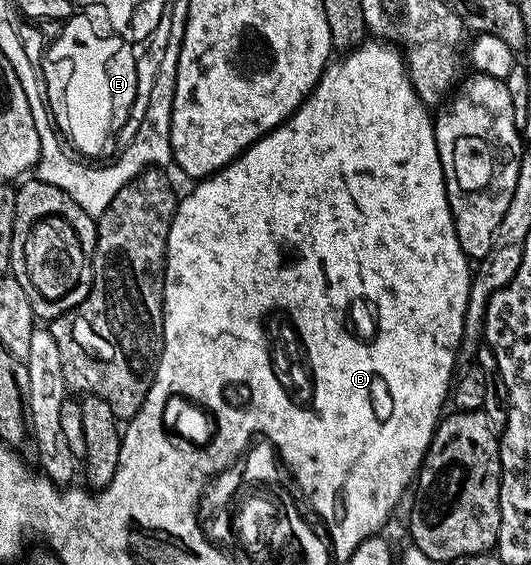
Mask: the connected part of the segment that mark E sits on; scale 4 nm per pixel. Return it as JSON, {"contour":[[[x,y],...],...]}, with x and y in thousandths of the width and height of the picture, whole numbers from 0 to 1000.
{"contour":[[[154,30],[154,34],[139,34],[132,44],[113,44],[113,73],[109,73],[109,78],[102,83],[87,83],[81,87],[79,94],[75,94],[75,101],[72,101],[75,122],[68,122],[68,129],[75,129],[75,138],[72,138],[75,143],[75,158],[79,159],[83,179],[87,181],[87,191],[94,202],[94,219],[113,257],[113,271],[121,271],[121,278],[128,278],[128,285],[136,285],[137,288],[158,288],[179,296],[202,296],[207,288],[215,288],[222,283],[234,271],[234,264],[220,260],[218,242],[226,242],[230,232],[241,225],[241,218],[245,218],[241,207],[245,207],[249,193],[256,189],[252,182],[264,179],[264,112],[267,112],[267,104],[275,101],[275,94],[267,94],[267,80],[279,80],[279,76],[275,76],[275,69],[237,69],[230,58],[218,58],[218,62],[207,62],[207,65],[203,65],[203,62],[192,55],[192,62],[188,62],[188,48],[192,48],[192,44],[185,41],[181,30],[169,34],[169,37]]]}

